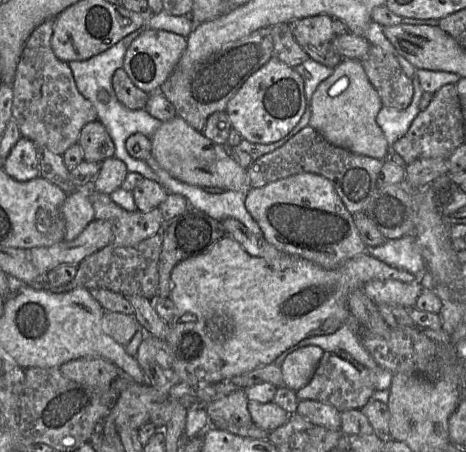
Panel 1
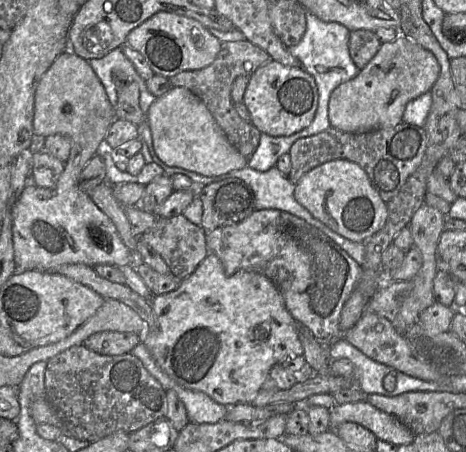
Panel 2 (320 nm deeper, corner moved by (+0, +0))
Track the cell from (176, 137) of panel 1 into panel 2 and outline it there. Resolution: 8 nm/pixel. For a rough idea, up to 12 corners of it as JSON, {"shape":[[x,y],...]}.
{"shape":[[172,87],[150,106],[156,156],[213,177],[248,160],[203,101]]}

